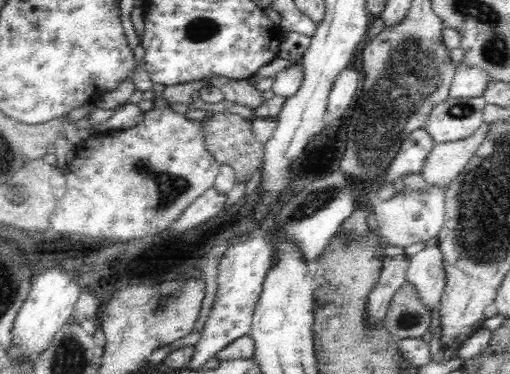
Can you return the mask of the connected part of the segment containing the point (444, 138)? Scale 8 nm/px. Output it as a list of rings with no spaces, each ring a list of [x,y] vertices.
[[[483,95],[459,99],[448,97],[434,107],[424,128],[435,143],[466,140],[485,123],[486,105]]]

